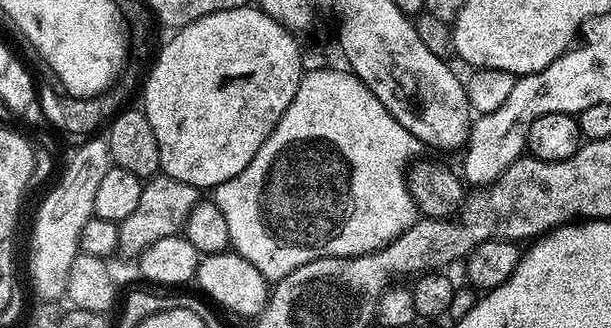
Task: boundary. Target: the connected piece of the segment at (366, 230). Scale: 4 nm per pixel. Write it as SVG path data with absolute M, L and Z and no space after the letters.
M335 66L320 69L317 72L305 71L300 78L298 94L294 94L294 102L290 102L290 106L286 110L286 114L282 114L278 126L274 126L274 130L268 135L266 142L262 142L262 150L258 150L258 154L254 154L250 166L246 166L246 170L242 170L242 174L222 182L214 189L214 199L218 210L222 210L222 215L226 217L226 226L230 226L231 251L246 258L246 262L250 262L250 266L256 267L258 274L265 276L269 282L281 280L286 274L298 270L298 266L306 266L306 262L314 262L323 256L361 256L367 252L384 248L394 238L398 238L406 230L410 230L410 226L414 226L417 222L417 202L412 195L409 177L407 175L404 177L404 171L407 170L408 163L422 151L420 140L414 134L410 134L410 130L406 130L406 126L402 126L391 116L386 110L386 106L382 106L382 102L378 102L375 94L358 77L352 75L351 71L343 71L339 72Z

